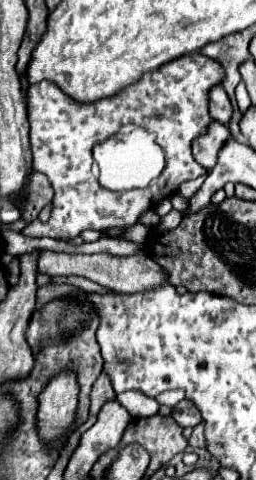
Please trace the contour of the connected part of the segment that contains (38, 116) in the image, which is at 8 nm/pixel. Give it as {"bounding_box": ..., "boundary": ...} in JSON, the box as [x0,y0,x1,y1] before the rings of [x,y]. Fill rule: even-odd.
{"bounding_box":[22,52,222,240],"boundary":[[[194,52],[144,74],[138,82],[126,86],[126,90],[114,94],[114,98],[102,98],[90,104],[66,96],[54,82],[42,80],[32,84],[28,88],[32,168],[48,176],[54,188],[54,208],[46,224],[28,224],[22,234],[68,240],[86,228],[126,228],[136,224],[146,210],[154,208],[154,202],[158,204],[160,200],[174,196],[182,182],[206,174],[206,168],[198,166],[192,156],[192,142],[198,134],[206,134],[206,126],[212,122],[208,114],[208,94],[220,82],[222,66],[204,54]],[[139,127],[156,134],[156,142],[166,154],[164,172],[144,190],[116,194],[102,188],[96,180],[99,168],[93,159],[94,144],[118,133],[128,134]]]}

